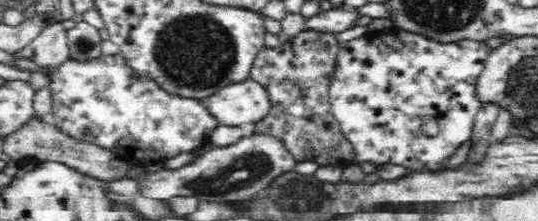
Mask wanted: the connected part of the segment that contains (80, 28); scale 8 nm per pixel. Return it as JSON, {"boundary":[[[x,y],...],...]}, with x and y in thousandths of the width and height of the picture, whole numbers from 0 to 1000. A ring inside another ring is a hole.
{"boundary":[[[160,95],[141,104],[123,140],[130,267],[175,262],[190,244],[190,176],[184,136]]]}

